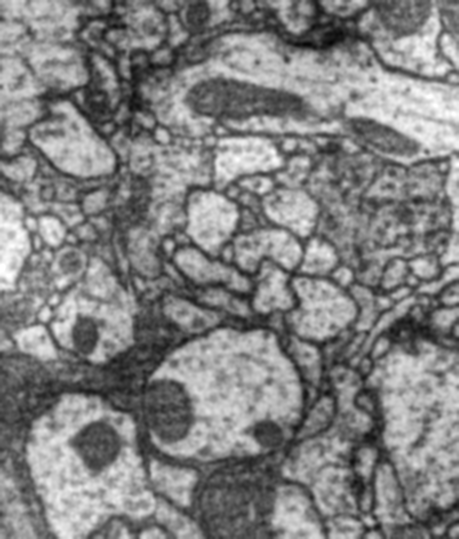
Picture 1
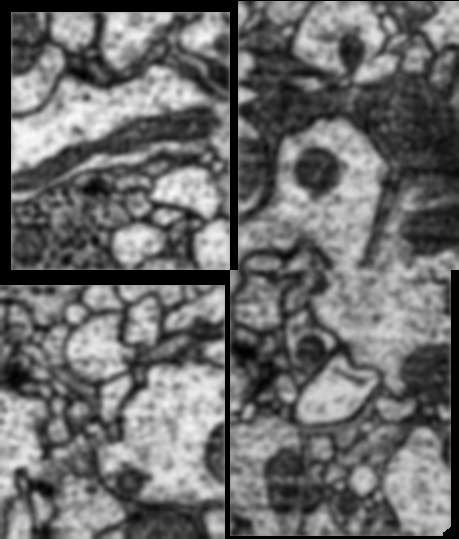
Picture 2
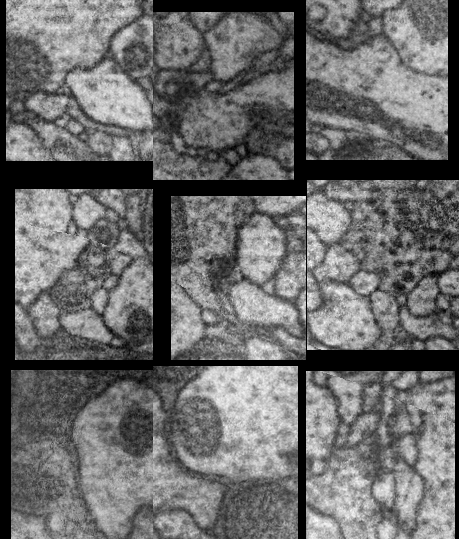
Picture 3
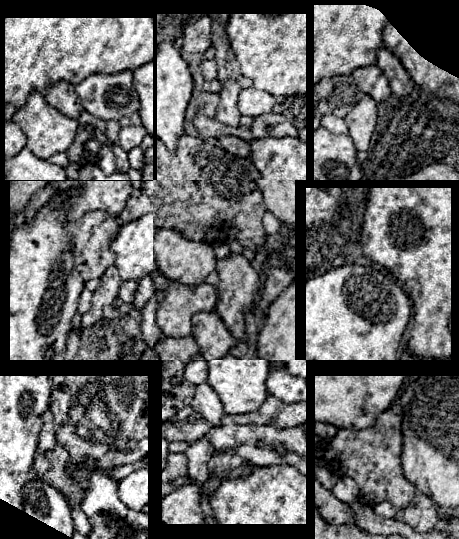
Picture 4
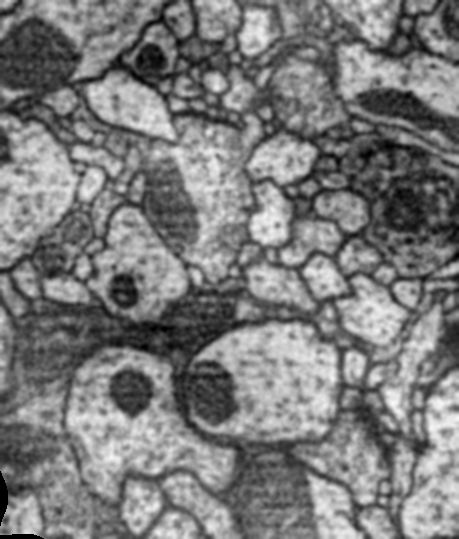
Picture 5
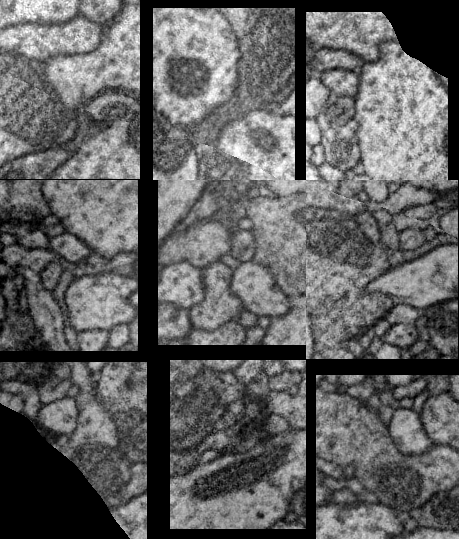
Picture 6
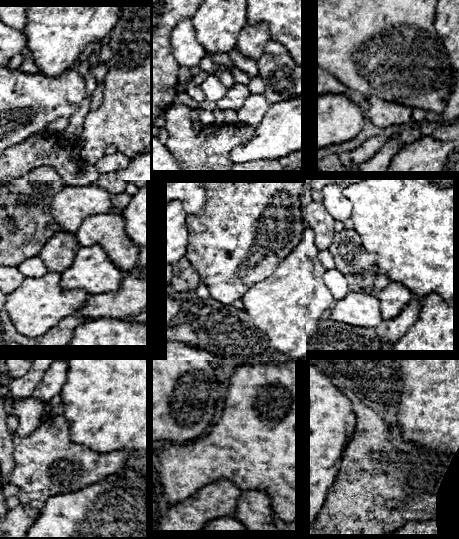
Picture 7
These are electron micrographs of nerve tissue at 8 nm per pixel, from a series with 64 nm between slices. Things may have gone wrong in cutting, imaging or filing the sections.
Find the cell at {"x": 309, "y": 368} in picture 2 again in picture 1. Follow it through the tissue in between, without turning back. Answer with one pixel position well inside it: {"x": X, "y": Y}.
{"x": 99, "y": 101}

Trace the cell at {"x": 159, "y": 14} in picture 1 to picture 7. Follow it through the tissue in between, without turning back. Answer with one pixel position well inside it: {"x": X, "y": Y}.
{"x": 216, "y": 22}

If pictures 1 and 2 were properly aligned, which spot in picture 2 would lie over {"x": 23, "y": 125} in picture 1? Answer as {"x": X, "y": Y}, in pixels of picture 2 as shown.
{"x": 387, "y": 366}

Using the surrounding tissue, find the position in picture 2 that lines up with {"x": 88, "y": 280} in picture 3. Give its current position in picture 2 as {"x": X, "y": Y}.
{"x": 401, "y": 9}

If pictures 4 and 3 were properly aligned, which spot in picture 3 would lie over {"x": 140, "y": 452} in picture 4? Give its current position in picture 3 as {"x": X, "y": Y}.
{"x": 428, "y": 271}

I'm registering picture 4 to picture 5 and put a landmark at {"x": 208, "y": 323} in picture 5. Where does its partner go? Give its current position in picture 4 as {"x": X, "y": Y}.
{"x": 310, "y": 267}

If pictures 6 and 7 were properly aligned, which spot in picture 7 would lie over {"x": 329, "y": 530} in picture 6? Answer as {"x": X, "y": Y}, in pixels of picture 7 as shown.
{"x": 62, "y": 35}

